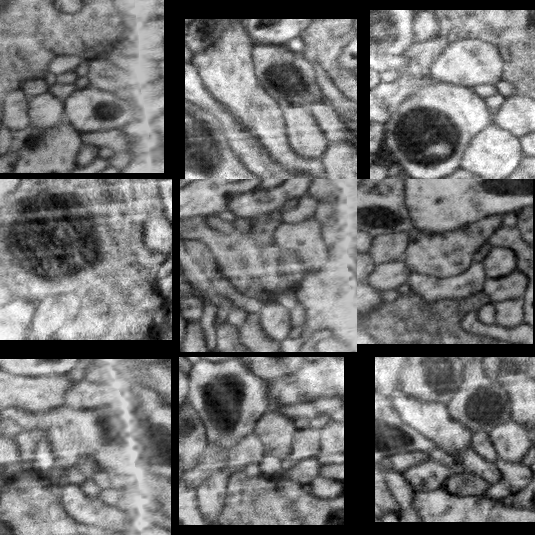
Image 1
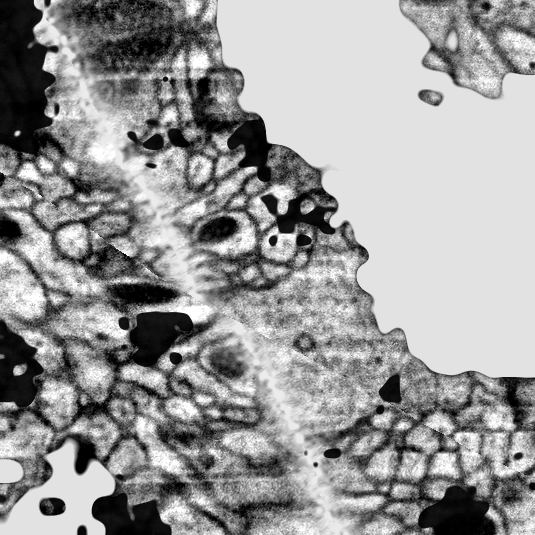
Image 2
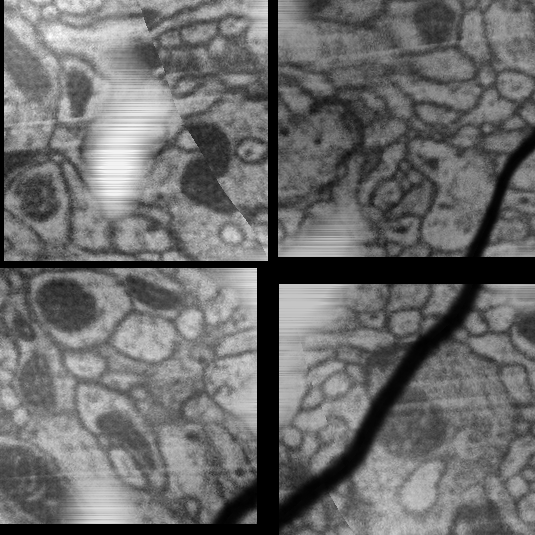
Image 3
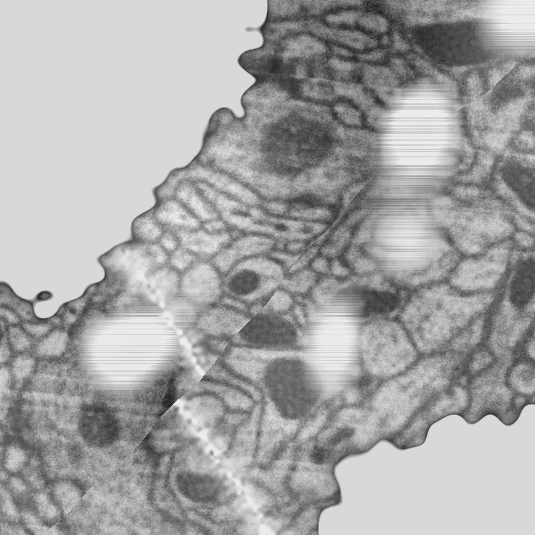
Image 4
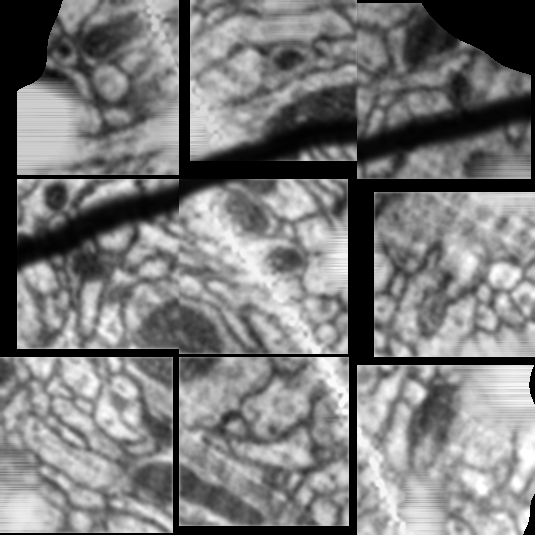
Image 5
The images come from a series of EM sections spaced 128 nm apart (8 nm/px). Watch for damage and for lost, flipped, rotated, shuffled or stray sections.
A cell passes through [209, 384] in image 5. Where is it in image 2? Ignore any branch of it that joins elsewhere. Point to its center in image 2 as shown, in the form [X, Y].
[360, 344]

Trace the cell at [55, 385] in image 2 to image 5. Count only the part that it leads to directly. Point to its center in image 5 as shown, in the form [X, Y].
[369, 533]

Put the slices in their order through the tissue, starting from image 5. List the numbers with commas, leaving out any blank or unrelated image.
5, 4, 3, 1, 2

